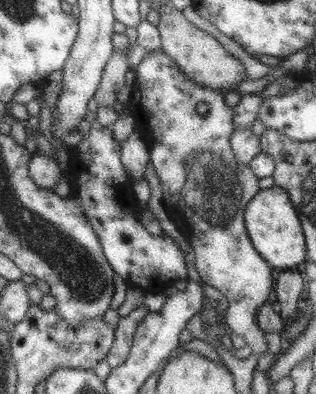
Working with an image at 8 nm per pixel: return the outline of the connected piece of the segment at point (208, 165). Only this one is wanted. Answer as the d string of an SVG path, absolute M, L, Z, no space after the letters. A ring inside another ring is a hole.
M161 49L152 50L145 54L141 61L135 66L135 78L131 83L131 92L128 97L128 101L125 105L128 107L129 114L134 118L135 130L137 130L144 138L145 145L148 146L148 159L151 161L153 171L159 180L161 185L162 202L163 207L166 210L168 217L173 219L173 223L177 223L181 229L185 227L185 240L190 245L194 253L194 268L196 269L202 283L211 285L224 294L227 301L227 308L224 311L223 324L227 325L227 328L236 335L240 336L245 341L245 346L251 349L252 353L258 358L264 353L269 353L264 339L264 332L260 327L255 324L254 313L257 307L265 304L265 299L269 295L269 291L272 291L271 285L271 267L268 263L255 251L251 240L249 239L246 227L244 224L244 209L247 202L260 190L258 184L258 177L249 169L248 164L239 163L235 159L234 153L230 148L229 138L232 132L233 126L233 108L228 107L223 100L223 95L218 90L212 90L199 84L196 84L192 79L189 79L178 67L178 65L168 55L165 55ZM197 103L206 103L208 109L207 112L202 115L197 113Z

